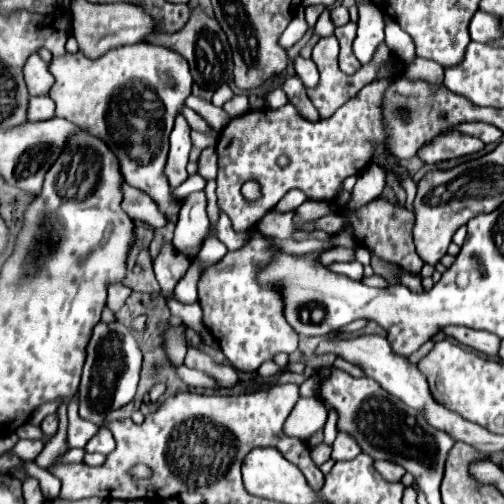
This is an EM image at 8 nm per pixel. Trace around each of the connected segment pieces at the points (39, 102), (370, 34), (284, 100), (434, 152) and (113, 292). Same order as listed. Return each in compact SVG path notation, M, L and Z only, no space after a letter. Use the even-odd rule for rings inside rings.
M50 96L30 98L28 120L36 122L36 120L50 120L50 118L54 118L54 100Z
M358 6L358 36L354 40L354 54L360 64L368 64L376 54L376 48L384 42L384 20L382 12L374 6Z
M276 88L274 92L270 92L270 94L266 96L266 106L268 106L268 108L280 108L280 106L284 106L284 104L288 104L288 96L284 96L284 92L282 92L280 88Z
M450 132L444 136L438 136L436 140L432 140L422 152L420 158L428 164L438 164L444 160L452 160L452 158L462 158L474 152L480 152L484 148L482 140L476 140L472 136L464 136L458 132Z
M110 284L110 286L108 286L108 302L106 302L108 308L110 308L112 312L116 312L130 294L132 294L132 290L126 288L124 284Z

